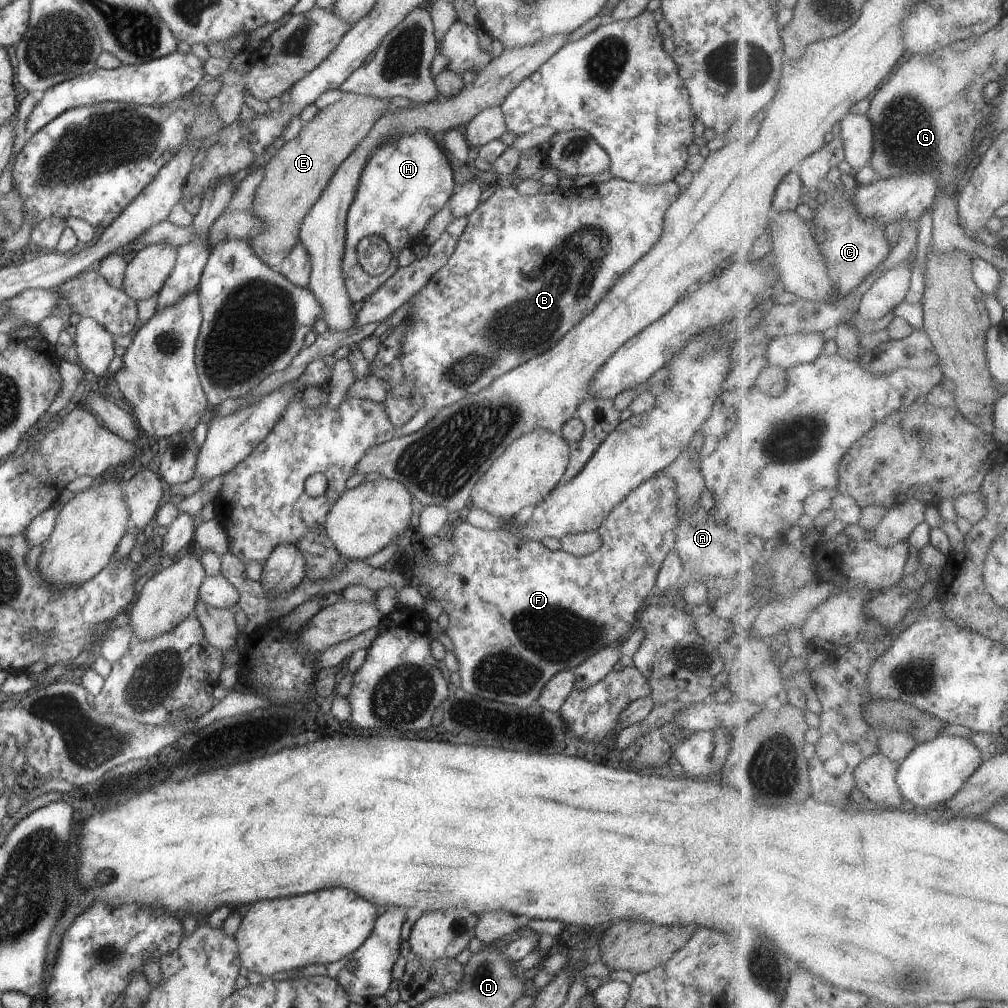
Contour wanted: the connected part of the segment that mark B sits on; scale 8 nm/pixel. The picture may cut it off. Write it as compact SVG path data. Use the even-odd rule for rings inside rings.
M612 178L608 182L592 183L584 187L572 187L572 188L562 188L557 187L553 192L548 194L538 193L535 195L522 195L515 188L505 188L499 186L496 189L491 190L488 197L483 198L477 207L468 215L469 223L467 224L466 230L462 233L462 236L458 239L456 248L454 249L454 254L446 261L446 264L442 268L439 268L434 276L430 277L430 280L417 292L416 298L414 298L414 306L410 308L409 313L406 317L405 322L405 336L403 337L403 356L401 363L403 364L403 372L408 375L411 379L414 379L415 387L419 388L419 391L423 394L423 401L425 402L425 408L431 410L432 412L437 412L442 407L446 405L451 405L452 403L458 402L458 400L463 399L466 395L474 394L478 392L481 388L486 388L493 380L498 377L505 375L507 372L518 368L525 362L528 362L531 358L537 357L547 350L550 350L558 341L570 332L577 324L582 322L583 318L586 318L587 314L592 312L592 309L603 299L605 293L607 293L614 283L621 277L625 272L628 272L633 265L635 265L643 256L646 256L647 252L658 242L663 231L663 224L665 219L666 209L678 198L681 193L681 189L678 187L675 181L666 181L662 184L657 185L645 185L636 184L624 179Z

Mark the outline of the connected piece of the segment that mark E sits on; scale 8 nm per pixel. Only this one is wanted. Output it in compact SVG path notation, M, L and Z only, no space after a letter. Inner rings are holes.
M343 93L340 100L319 109L310 121L303 123L300 132L280 148L268 160L264 177L257 186L254 204L250 209L265 224L262 234L248 241L258 258L271 267L278 266L281 260L300 242L297 238L304 217L325 191L336 169L344 162L362 139L370 132L374 123L393 105L385 98L356 93Z

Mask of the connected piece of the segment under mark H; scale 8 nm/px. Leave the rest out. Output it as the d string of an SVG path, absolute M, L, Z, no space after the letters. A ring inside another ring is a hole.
M407 133L402 137L395 137L394 141L383 141L383 144L379 145L363 168L362 176L360 177L354 200L348 209L345 222L346 238L341 267L344 284L352 302L359 302L361 304L386 282L391 270L399 267L398 254L406 247L412 248L415 246L414 242L418 240L418 236L426 228L428 220L439 210L442 210L445 204L448 204L456 189L453 171L449 161L438 147L434 135L431 133ZM373 234L382 236L388 242L392 254L389 263L391 270L377 276L368 275L362 269L362 265L358 264L358 258L356 257L356 246L358 242L364 236L372 236Z

